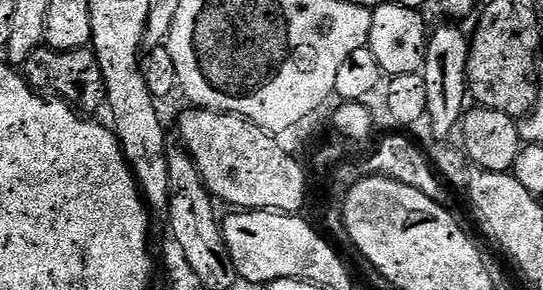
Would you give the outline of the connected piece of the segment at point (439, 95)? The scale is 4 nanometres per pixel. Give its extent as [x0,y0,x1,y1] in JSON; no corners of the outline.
[423,21,470,137]

